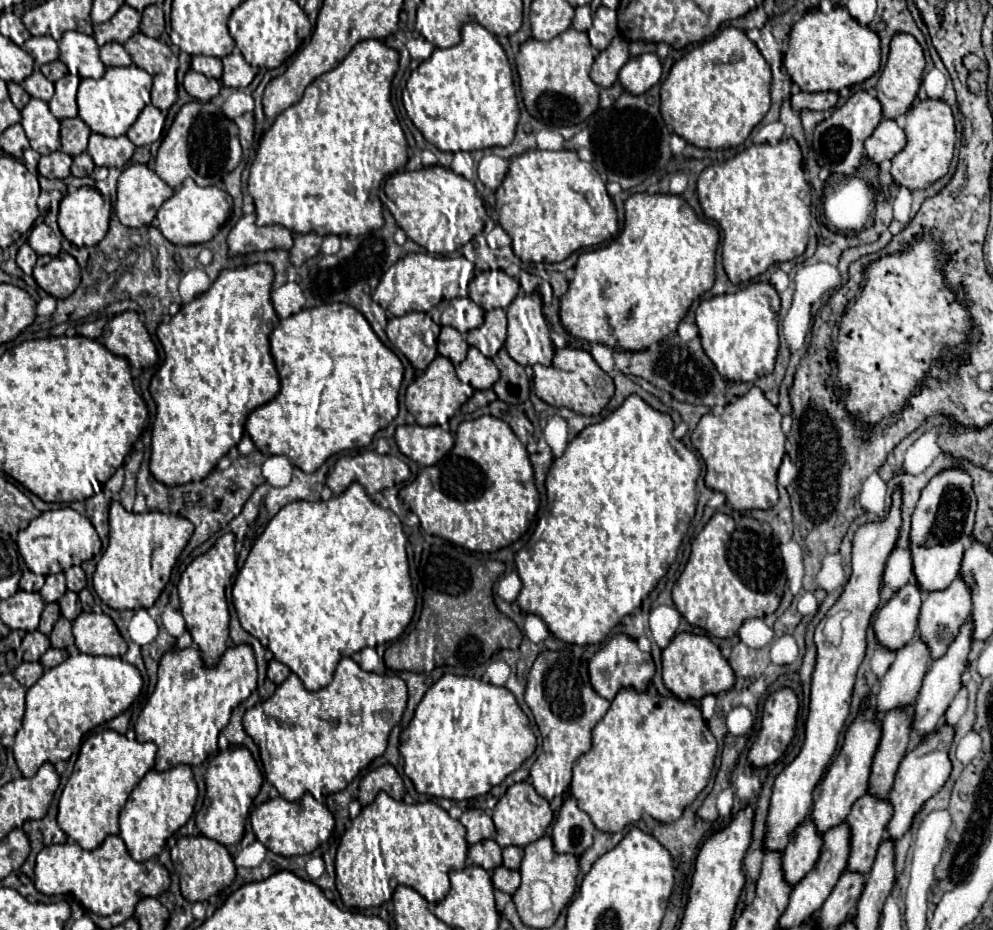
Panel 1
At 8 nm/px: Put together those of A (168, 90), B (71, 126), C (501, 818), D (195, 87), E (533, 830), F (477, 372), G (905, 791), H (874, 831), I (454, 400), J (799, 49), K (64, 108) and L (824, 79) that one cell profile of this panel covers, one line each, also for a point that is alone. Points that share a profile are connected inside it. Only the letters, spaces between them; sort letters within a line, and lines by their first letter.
A
B
C E
D
F
G
H
I
J L
K

